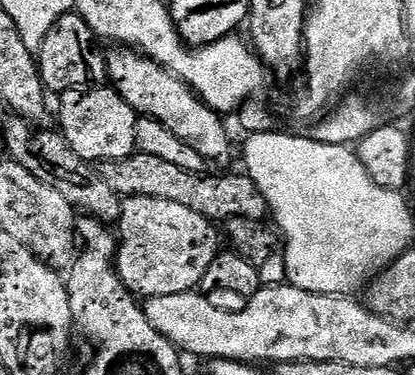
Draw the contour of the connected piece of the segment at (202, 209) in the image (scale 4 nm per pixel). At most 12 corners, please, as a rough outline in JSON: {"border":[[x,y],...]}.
{"border":[[141,153],[100,170],[123,197],[176,201],[200,217],[265,220],[245,173],[192,173]]}

